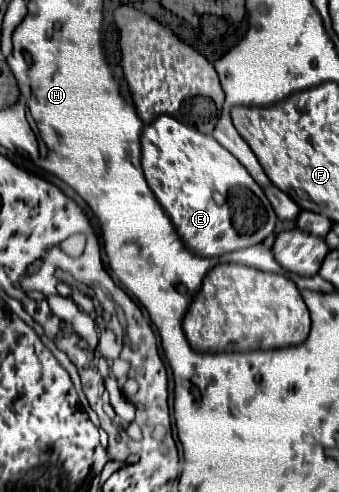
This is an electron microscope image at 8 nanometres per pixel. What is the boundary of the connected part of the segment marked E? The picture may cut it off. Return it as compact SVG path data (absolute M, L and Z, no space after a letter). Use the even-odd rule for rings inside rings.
M161 115L151 125L145 125L141 153L143 173L151 191L169 215L185 247L195 255L219 257L263 243L273 233L277 215L265 191L211 135L199 133L171 115ZM213 191L225 197L223 205L213 201Z

